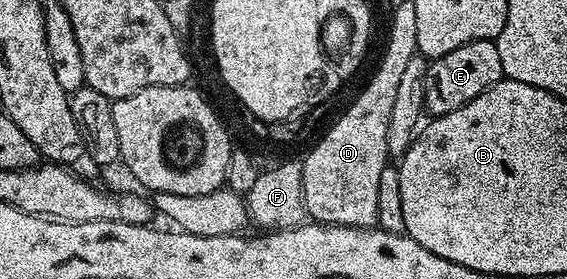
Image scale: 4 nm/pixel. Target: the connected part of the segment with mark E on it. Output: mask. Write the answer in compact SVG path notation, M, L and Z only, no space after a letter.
M474 40L465 46L457 46L457 50L449 50L449 54L434 57L427 65L425 74L425 108L432 117L444 116L465 102L473 102L477 94L481 94L498 80L504 79L501 70L501 57L497 54L494 40Z

